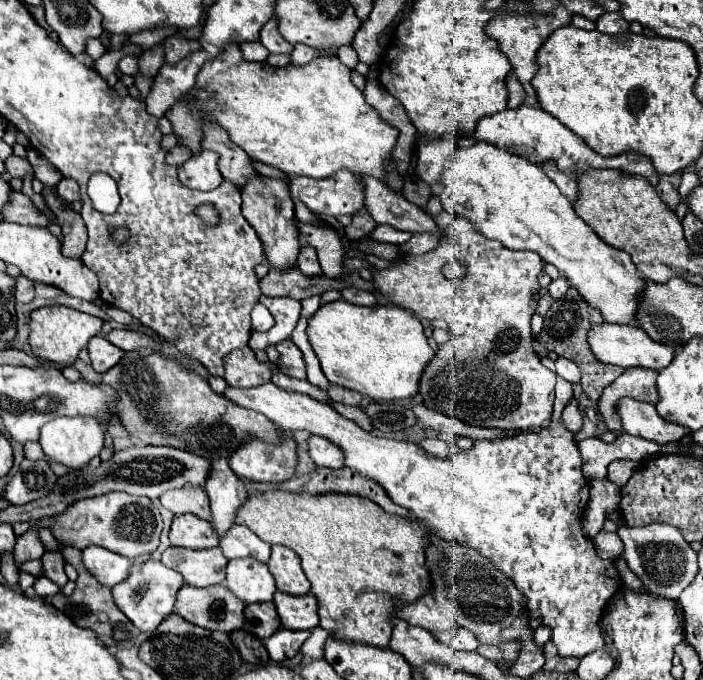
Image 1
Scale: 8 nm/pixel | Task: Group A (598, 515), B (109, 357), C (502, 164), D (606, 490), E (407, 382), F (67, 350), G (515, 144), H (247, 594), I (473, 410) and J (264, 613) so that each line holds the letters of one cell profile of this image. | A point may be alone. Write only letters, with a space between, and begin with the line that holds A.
A D
B
C
E
F
G
H
I
J

